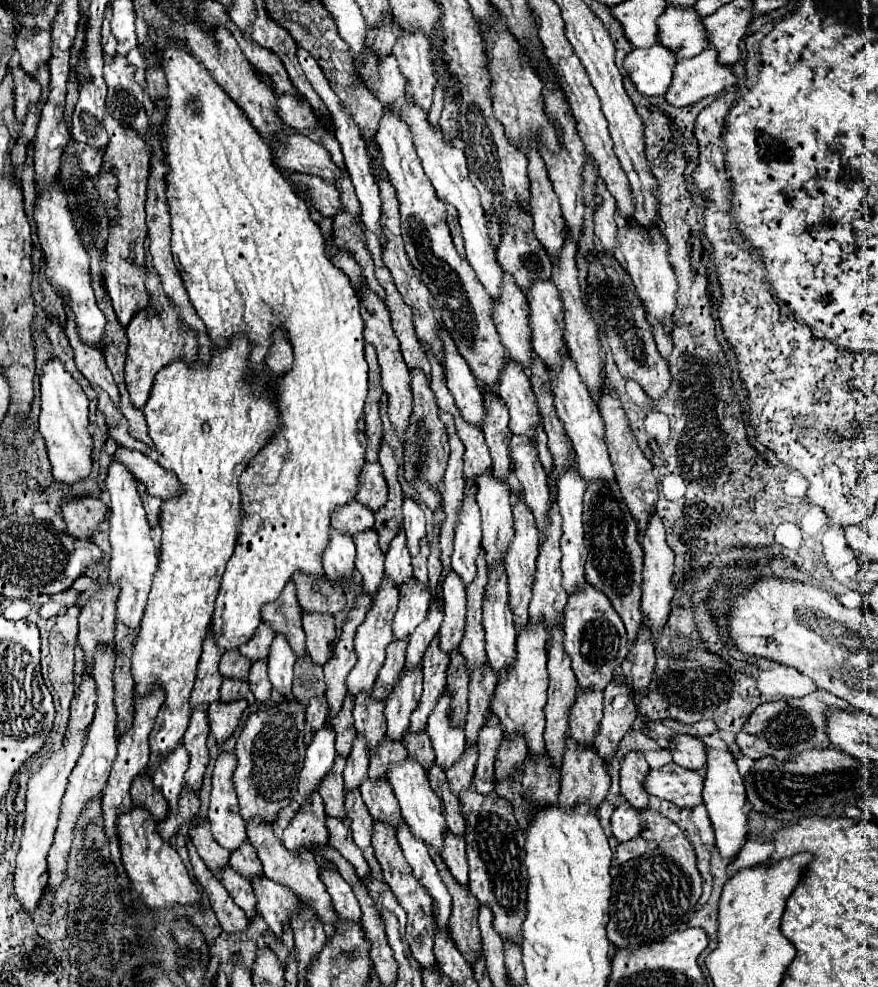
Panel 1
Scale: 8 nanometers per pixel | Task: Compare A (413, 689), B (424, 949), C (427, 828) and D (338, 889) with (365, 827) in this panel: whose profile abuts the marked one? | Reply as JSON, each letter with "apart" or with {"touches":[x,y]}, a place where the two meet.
{"A":"apart","B":{"touches":[375,853]},"C":"apart","D":"apart"}

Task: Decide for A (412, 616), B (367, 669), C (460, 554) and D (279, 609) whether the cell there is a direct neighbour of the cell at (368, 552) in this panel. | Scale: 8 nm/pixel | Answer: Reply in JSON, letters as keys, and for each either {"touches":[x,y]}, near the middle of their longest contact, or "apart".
{"A":"apart","B":{"touches":[378,588]},"C":"apart","D":"apart"}

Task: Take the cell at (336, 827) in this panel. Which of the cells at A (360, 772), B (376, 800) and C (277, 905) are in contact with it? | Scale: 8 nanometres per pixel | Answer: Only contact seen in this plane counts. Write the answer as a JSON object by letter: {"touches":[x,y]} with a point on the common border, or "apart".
{"A":"apart","B":"apart","C":"apart"}

